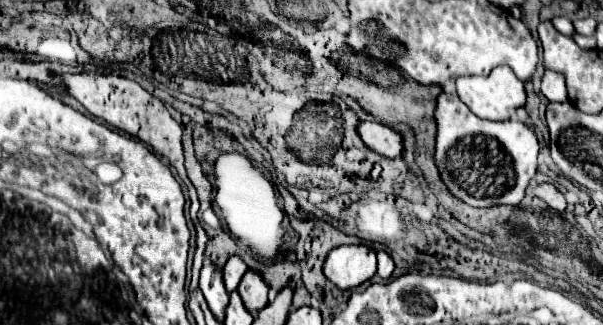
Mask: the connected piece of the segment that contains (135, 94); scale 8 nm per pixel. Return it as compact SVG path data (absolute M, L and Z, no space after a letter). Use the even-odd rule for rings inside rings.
M65 73L61 75L63 81L69 87L69 93L95 117L107 121L109 125L137 137L139 141L147 143L149 147L153 147L159 155L163 155L165 159L169 159L169 163L177 169L179 177L183 179L183 183L189 189L189 199L191 199L191 219L193 223L197 223L197 211L199 211L199 199L197 199L197 191L191 185L191 181L187 179L185 173L185 155L183 155L183 145L181 145L181 135L183 129L181 125L169 115L167 107L153 97L151 93L147 93L139 83L125 79L125 77L117 77L117 75L97 75L97 73Z

